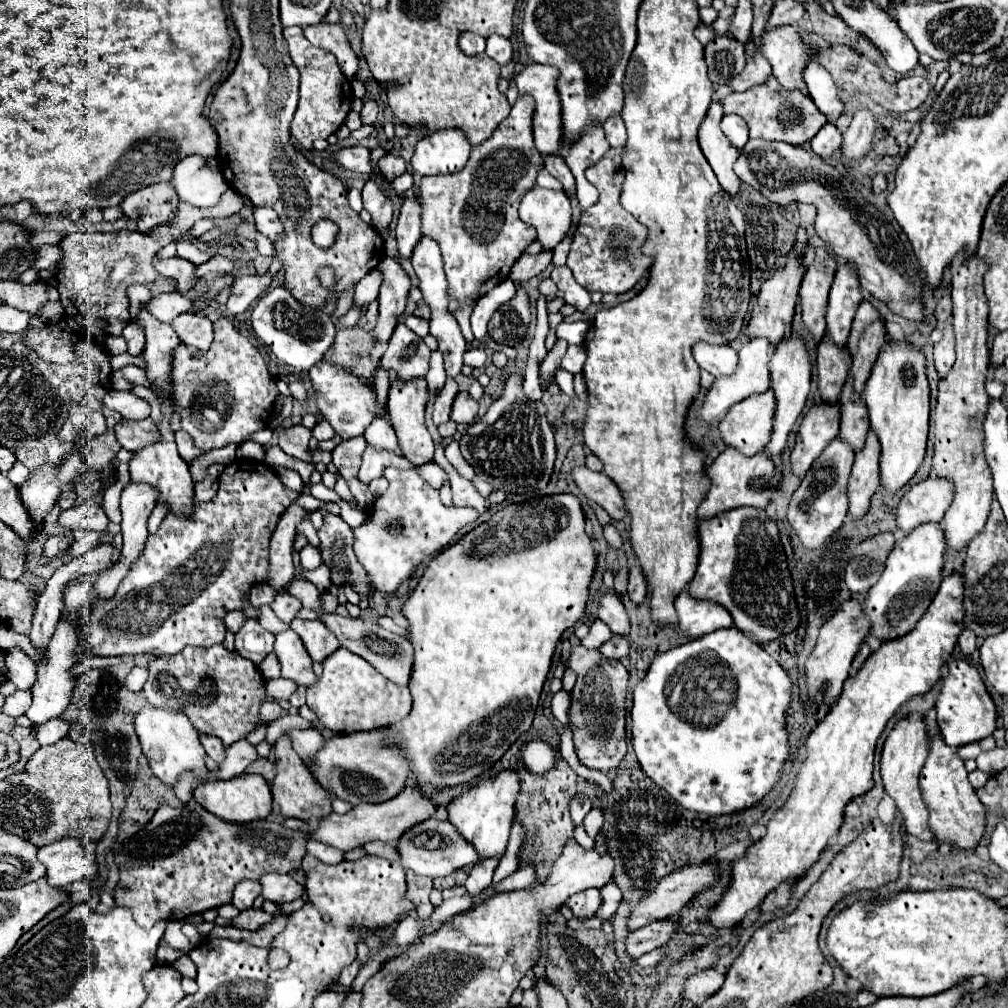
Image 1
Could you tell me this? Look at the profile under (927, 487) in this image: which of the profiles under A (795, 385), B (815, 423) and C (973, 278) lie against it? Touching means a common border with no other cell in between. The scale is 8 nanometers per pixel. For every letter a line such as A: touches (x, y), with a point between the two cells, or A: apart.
A: apart
B: apart
C: touches (951, 492)

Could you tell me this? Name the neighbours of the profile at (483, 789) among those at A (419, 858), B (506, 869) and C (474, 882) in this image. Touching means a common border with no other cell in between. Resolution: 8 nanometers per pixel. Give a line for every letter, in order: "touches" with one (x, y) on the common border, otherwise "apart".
A: touches (462, 838)
B: touches (508, 840)
C: touches (489, 858)

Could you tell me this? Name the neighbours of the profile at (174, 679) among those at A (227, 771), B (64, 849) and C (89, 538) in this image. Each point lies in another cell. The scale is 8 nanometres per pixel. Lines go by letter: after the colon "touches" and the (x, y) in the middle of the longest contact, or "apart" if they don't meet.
A: touches (235, 741)
B: apart
C: apart

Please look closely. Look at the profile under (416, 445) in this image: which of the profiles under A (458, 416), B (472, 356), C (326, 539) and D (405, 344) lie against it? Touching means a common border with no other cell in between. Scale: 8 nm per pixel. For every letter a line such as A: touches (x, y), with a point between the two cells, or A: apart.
A: apart
B: apart
C: apart
D: touches (407, 381)

